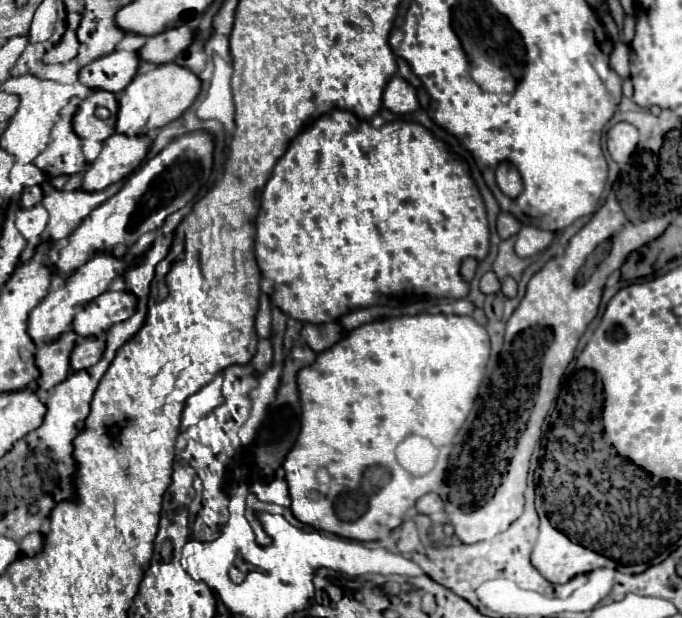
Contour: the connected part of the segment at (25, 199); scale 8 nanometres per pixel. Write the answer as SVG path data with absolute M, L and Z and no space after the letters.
M33 185L33 187L27 187L25 191L23 191L23 197L21 197L21 203L23 203L23 207L33 207L33 205L37 205L37 203L41 203L43 201L43 191L41 191L41 187L39 185Z

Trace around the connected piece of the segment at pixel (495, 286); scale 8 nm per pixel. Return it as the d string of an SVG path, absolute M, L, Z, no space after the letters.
M487 271L483 277L481 277L481 291L483 293L497 293L501 289L501 281L497 279L497 275L493 271Z

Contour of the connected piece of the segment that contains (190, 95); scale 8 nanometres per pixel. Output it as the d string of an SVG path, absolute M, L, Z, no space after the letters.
M143 61L140 66L149 66L149 69L139 70L129 83L129 87L119 93L119 113L115 129L125 135L149 133L151 129L159 129L175 121L195 103L201 91L201 79L187 67L181 67L177 63L156 66Z

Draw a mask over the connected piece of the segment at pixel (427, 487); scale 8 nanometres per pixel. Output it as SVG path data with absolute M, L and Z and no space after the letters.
M419 313L419 315L405 315L405 317L393 317L393 319L381 319L381 321L373 321L373 323L365 323L353 331L349 331L339 343L335 343L333 347L329 347L327 351L319 353L315 363L303 367L297 375L297 383L299 383L299 401L301 401L301 431L299 437L291 449L291 453L287 453L283 469L285 469L285 481L289 485L289 495L291 495L291 511L293 515L301 521L307 523L319 531L327 531L345 539L355 539L355 541L379 541L383 539L389 531L393 531L395 527L399 527L403 523L403 515L407 509L411 509L415 505L415 501L419 497L423 497L425 493L435 491L445 477L445 457L439 463L441 467L435 467L431 473L423 475L423 477L415 477L411 473L407 473L395 457L395 449L397 445L407 437L407 435L421 435L427 437L437 449L445 449L451 447L457 431L461 429L461 425L465 423L475 397L479 393L481 381L483 381L483 373L485 373L485 365L489 359L489 335L485 331L485 327L481 327L473 317L459 317L459 315L445 315L445 313Z

